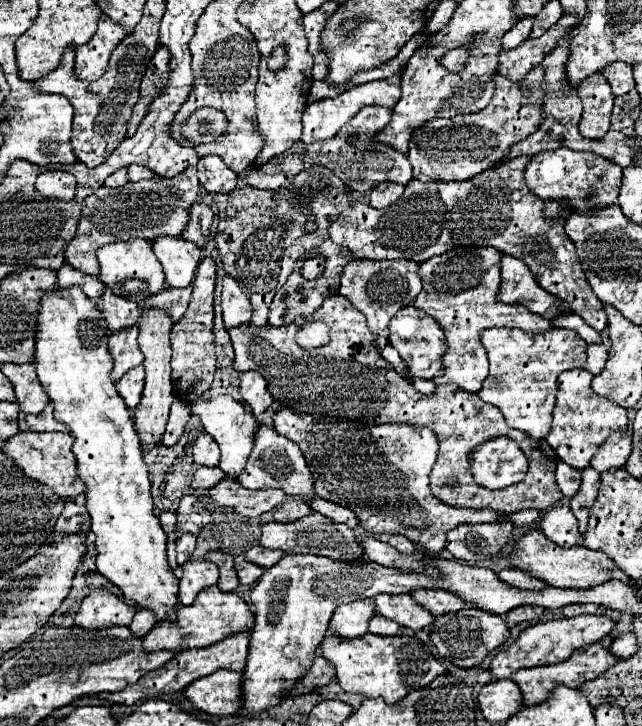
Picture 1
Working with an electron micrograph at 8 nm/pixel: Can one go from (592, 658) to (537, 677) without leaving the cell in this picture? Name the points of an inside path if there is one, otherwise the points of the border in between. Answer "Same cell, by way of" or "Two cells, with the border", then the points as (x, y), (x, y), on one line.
Same cell, by way of (544, 670)

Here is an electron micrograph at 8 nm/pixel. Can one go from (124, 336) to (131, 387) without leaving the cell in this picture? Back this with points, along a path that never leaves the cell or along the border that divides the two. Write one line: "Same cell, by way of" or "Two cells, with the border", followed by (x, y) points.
Two cells, with the border (115, 383), (118, 383), (128, 370), (142, 365)

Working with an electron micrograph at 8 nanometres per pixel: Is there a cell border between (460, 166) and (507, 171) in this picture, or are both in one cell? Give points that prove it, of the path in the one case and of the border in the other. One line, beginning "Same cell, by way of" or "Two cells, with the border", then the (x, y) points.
Two cells, with the border (413, 179), (421, 180), (422, 182), (471, 180), (478, 176), (478, 174), (497, 167), (497, 165), (505, 161)

